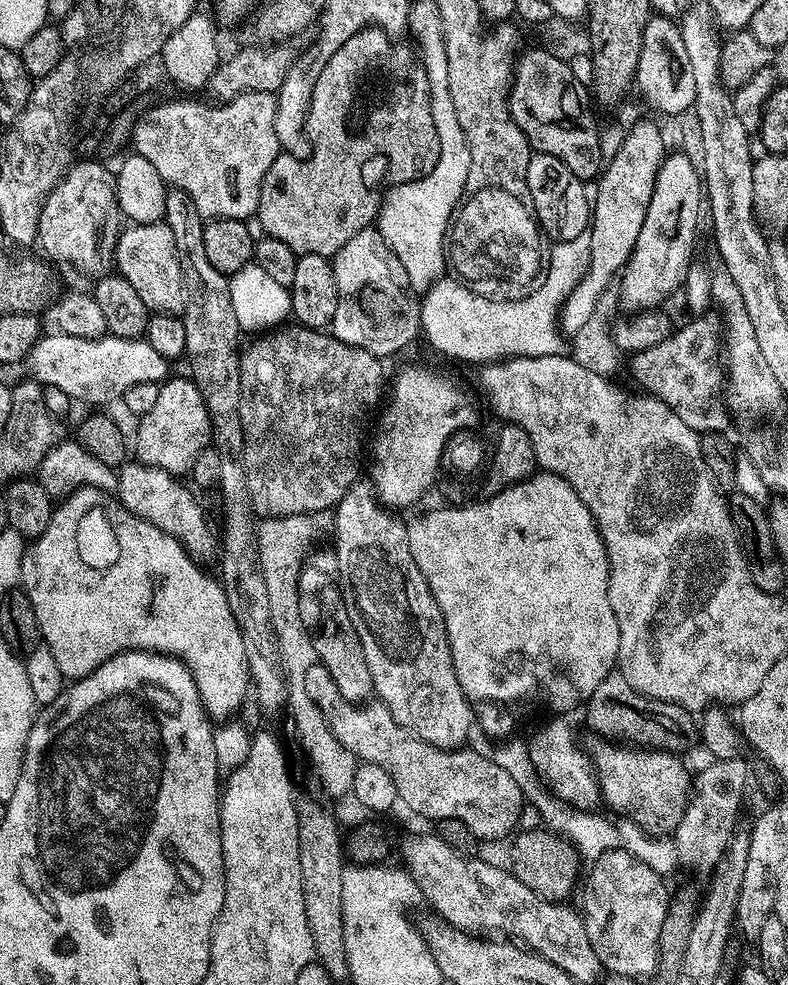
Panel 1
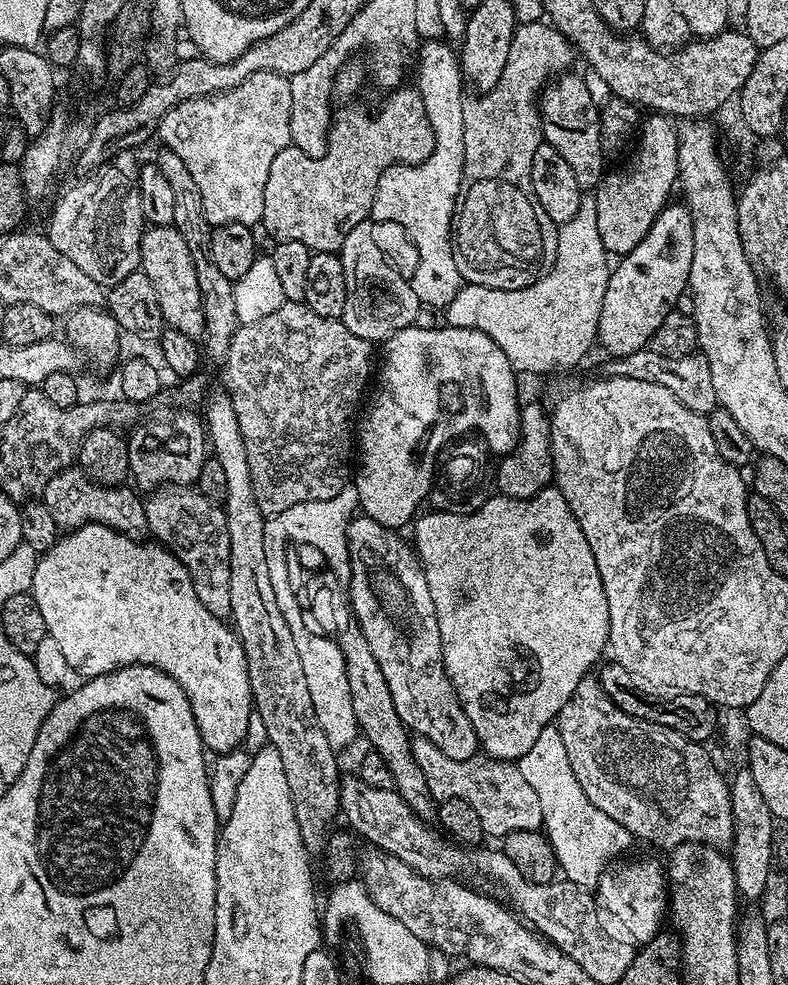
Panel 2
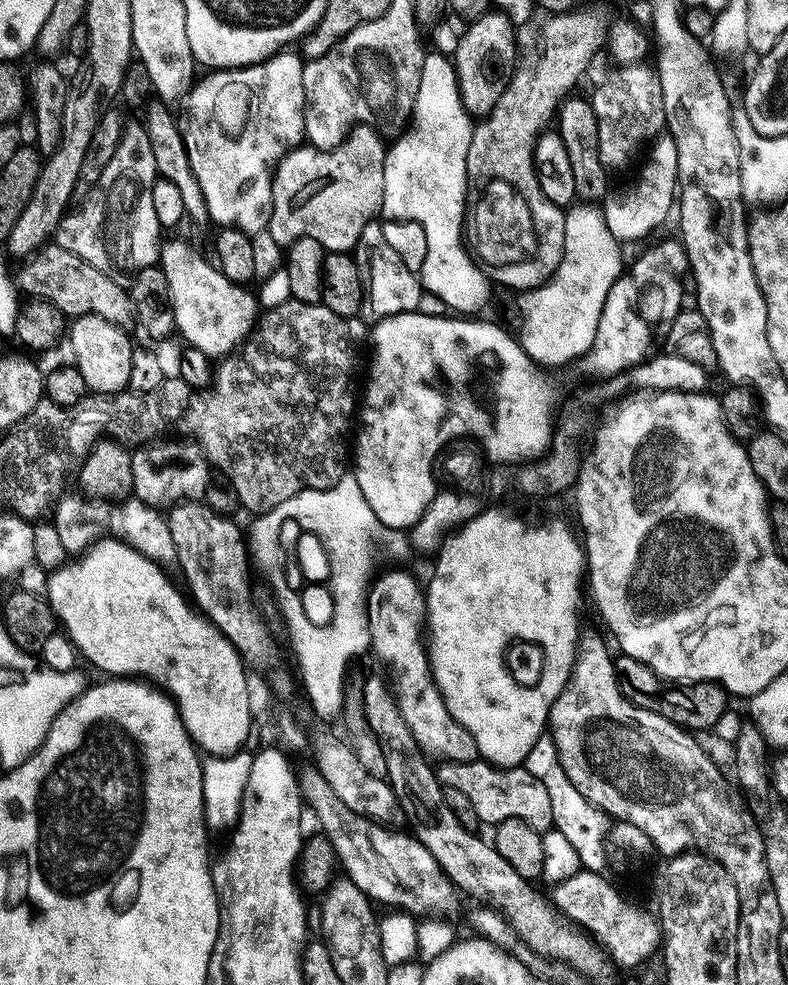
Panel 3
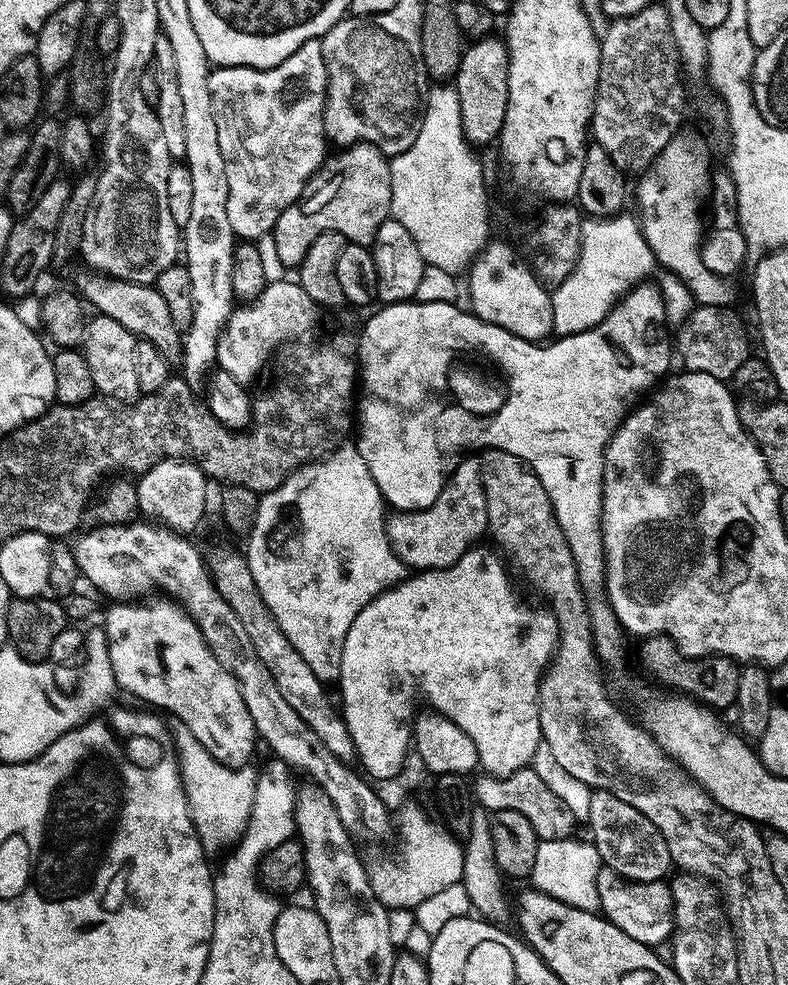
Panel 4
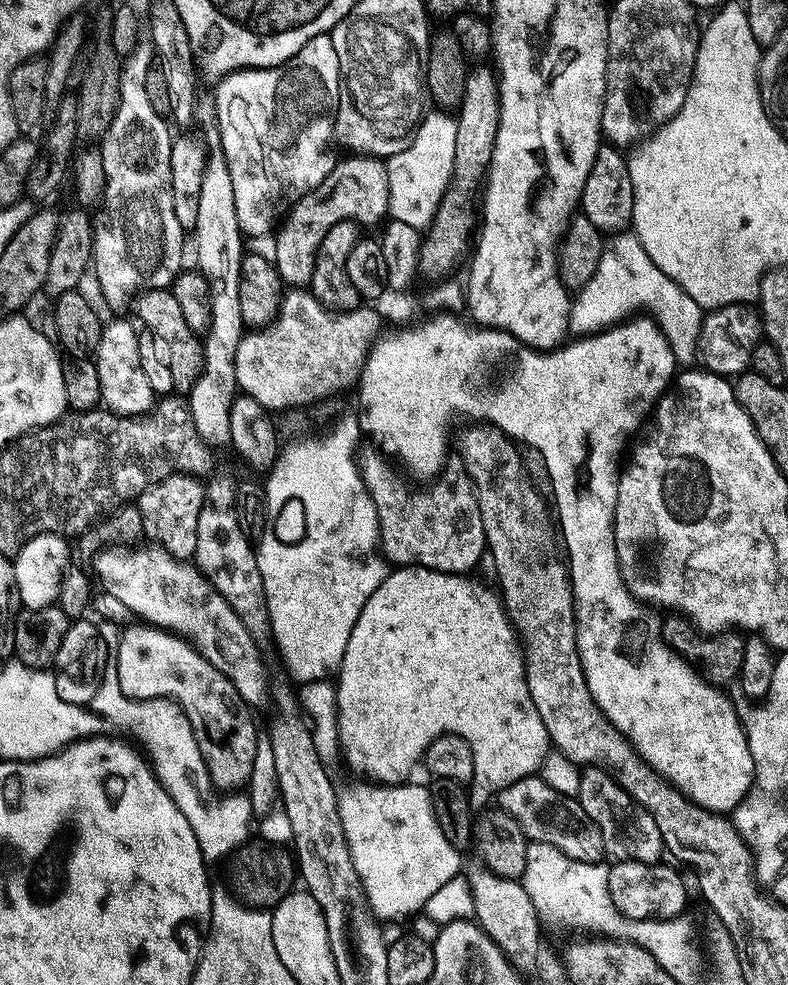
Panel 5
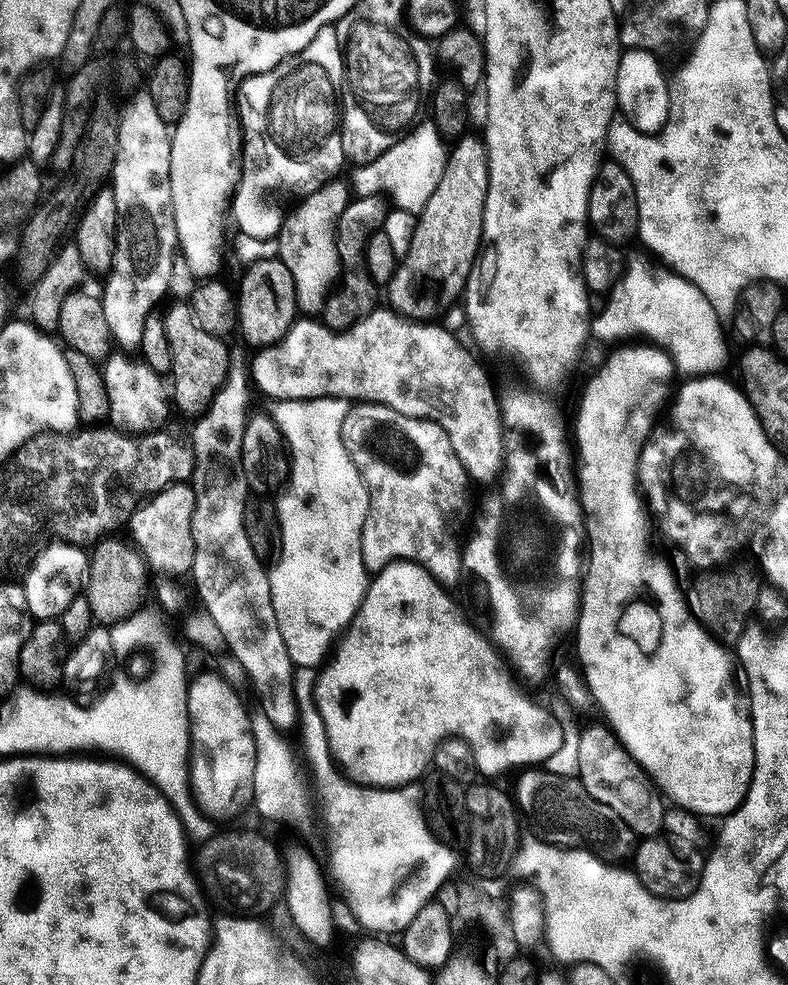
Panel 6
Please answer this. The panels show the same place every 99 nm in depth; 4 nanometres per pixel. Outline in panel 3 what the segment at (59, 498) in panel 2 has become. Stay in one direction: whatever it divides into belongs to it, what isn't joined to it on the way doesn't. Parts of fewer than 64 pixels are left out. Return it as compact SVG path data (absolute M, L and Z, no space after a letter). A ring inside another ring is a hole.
M65 494L61 496L54 509L56 533L62 546L66 546L69 554L83 554L99 543L100 540L120 540L134 550L138 550L146 558L161 566L177 563L177 548L174 537L170 534L168 517L159 508L151 508L149 504L135 498L119 502L108 500L90 500L83 495Z

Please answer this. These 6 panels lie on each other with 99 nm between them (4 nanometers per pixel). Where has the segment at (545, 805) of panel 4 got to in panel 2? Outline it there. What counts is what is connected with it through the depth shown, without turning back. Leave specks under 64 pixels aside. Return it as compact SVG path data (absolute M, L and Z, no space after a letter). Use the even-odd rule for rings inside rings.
M417 735L412 736L412 753L418 775L426 778L433 801L462 798L470 802L478 813L478 822L482 822L485 837L503 838L518 830L534 832L543 825L542 802L538 802L538 794L534 794L530 782L522 778L522 770L515 763L494 760L483 754L474 755L469 760L446 758L446 754L442 754L434 742Z

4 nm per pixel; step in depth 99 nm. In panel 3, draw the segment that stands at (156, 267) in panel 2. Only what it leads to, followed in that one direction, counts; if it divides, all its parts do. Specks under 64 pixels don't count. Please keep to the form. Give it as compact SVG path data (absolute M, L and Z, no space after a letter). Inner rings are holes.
M172 240L161 247L158 266L166 274L168 301L172 306L172 323L178 336L180 332L181 338L185 340L183 343L202 350L202 354L206 354L209 358L227 358L239 349L256 327L258 296L255 291L247 292L249 289L245 285L230 282L209 257L208 260L198 249L191 248L186 241Z

